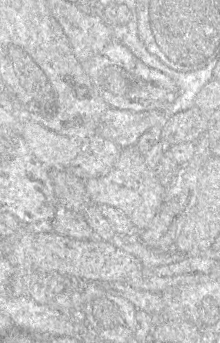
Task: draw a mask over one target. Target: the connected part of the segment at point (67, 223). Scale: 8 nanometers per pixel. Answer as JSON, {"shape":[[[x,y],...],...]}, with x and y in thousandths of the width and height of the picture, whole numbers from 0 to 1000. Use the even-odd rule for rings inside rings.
{"shape":[[[268,595],[227,656],[245,679],[291,691],[359,703],[450,700],[395,653],[377,624],[314,615]]]}

